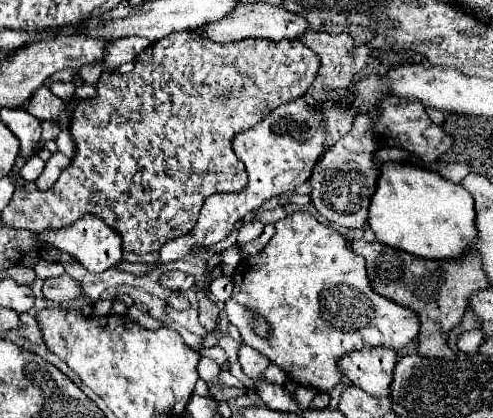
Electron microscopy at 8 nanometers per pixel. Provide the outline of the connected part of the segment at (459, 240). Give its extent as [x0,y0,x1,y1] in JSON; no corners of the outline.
[369,162,477,260]

